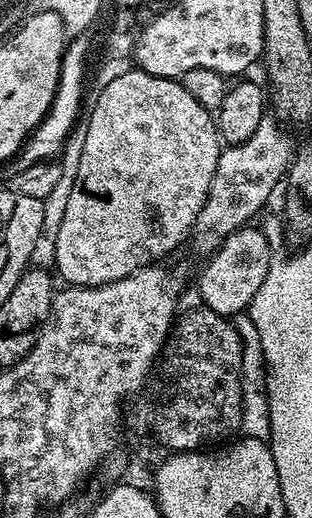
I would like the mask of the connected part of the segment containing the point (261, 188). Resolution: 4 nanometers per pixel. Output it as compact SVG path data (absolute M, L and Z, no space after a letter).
M267 118L260 122L256 134L252 134L248 142L232 144L219 151L216 174L212 178L208 198L194 223L197 235L202 235L204 243L217 246L228 234L249 225L253 221L250 219L269 202L274 187L283 183L296 151L296 144L290 141L285 130L277 119Z

